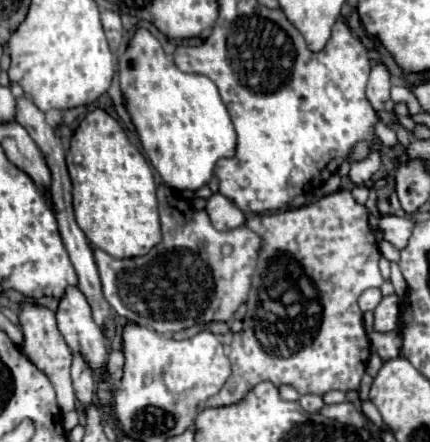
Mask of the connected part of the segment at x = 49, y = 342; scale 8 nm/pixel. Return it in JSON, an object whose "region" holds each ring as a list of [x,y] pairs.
{"region":[[[21,302],[19,304],[19,328],[23,332],[23,344],[21,344],[21,352],[41,370],[47,374],[47,378],[51,380],[55,392],[57,392],[57,404],[61,408],[61,412],[71,412],[75,408],[75,392],[71,386],[71,376],[69,376],[69,368],[71,368],[71,360],[73,354],[65,342],[65,338],[61,336],[61,332],[57,330],[57,320],[55,320],[55,312],[51,312],[45,306],[33,304],[33,302]]]}

